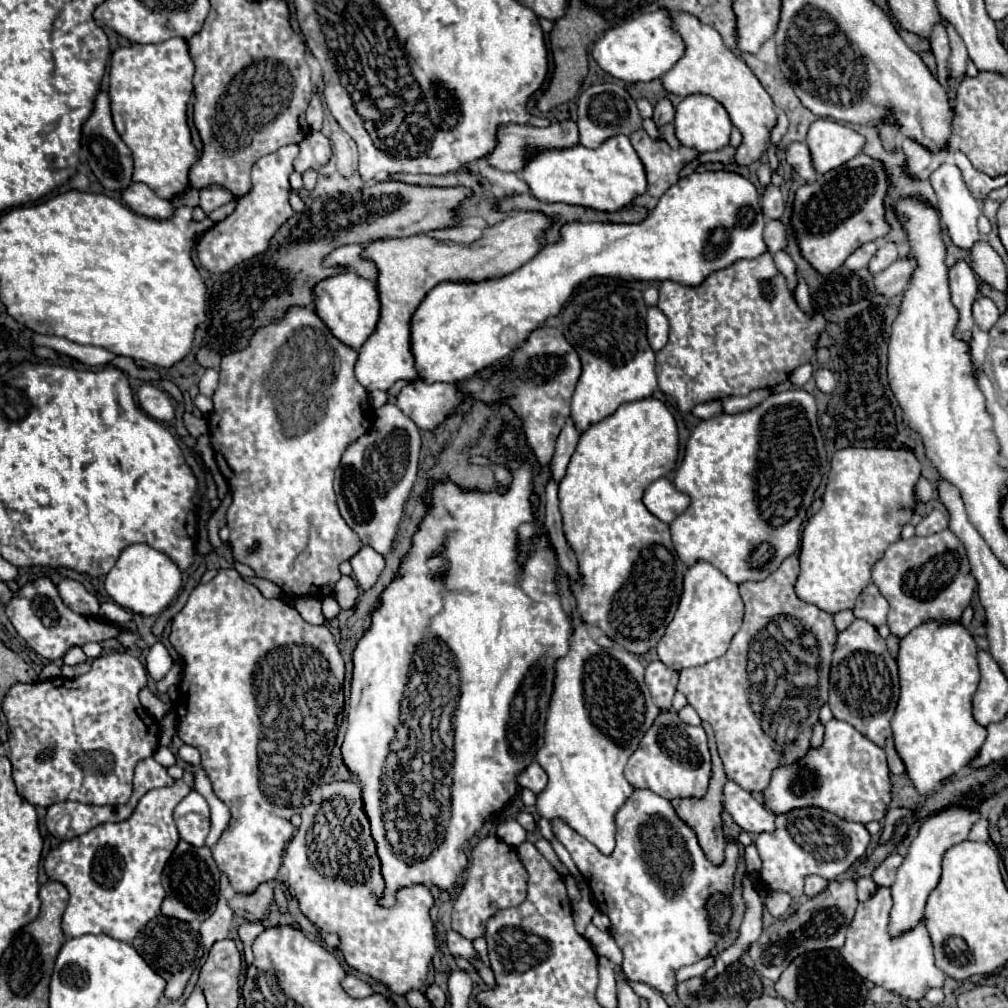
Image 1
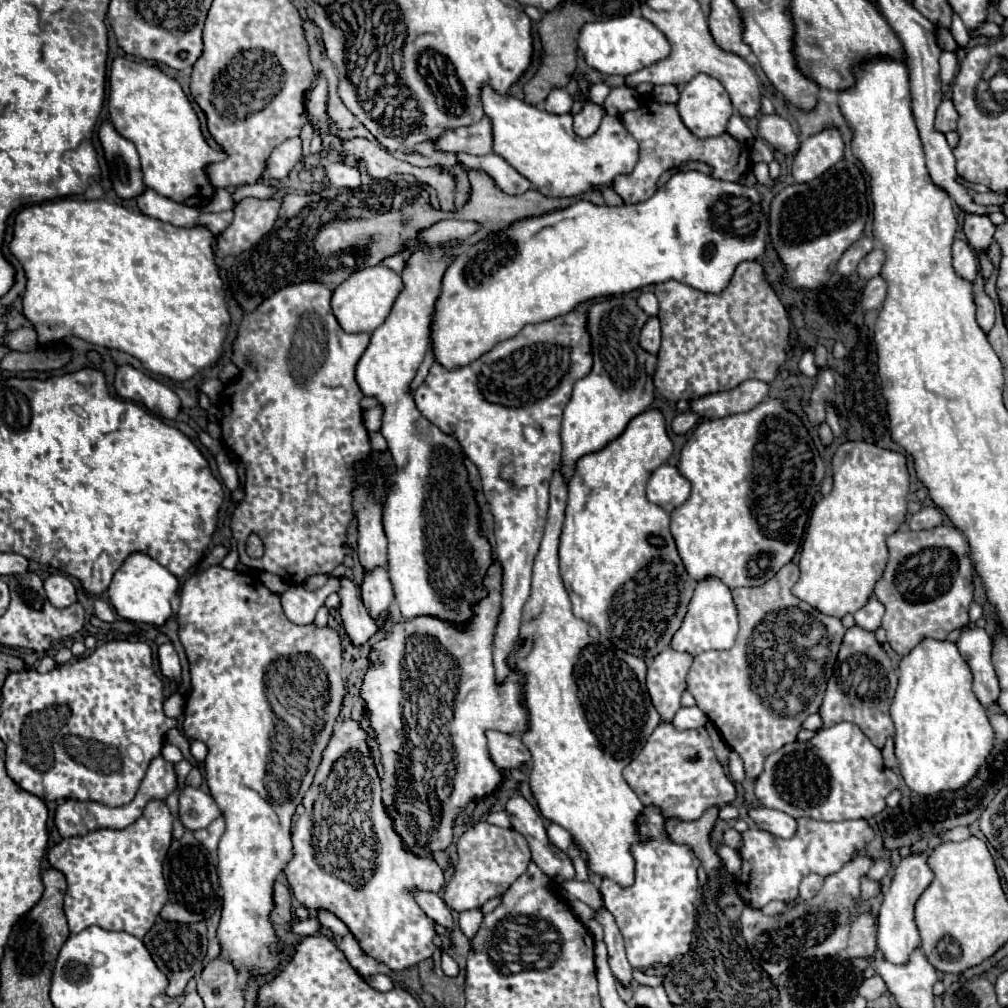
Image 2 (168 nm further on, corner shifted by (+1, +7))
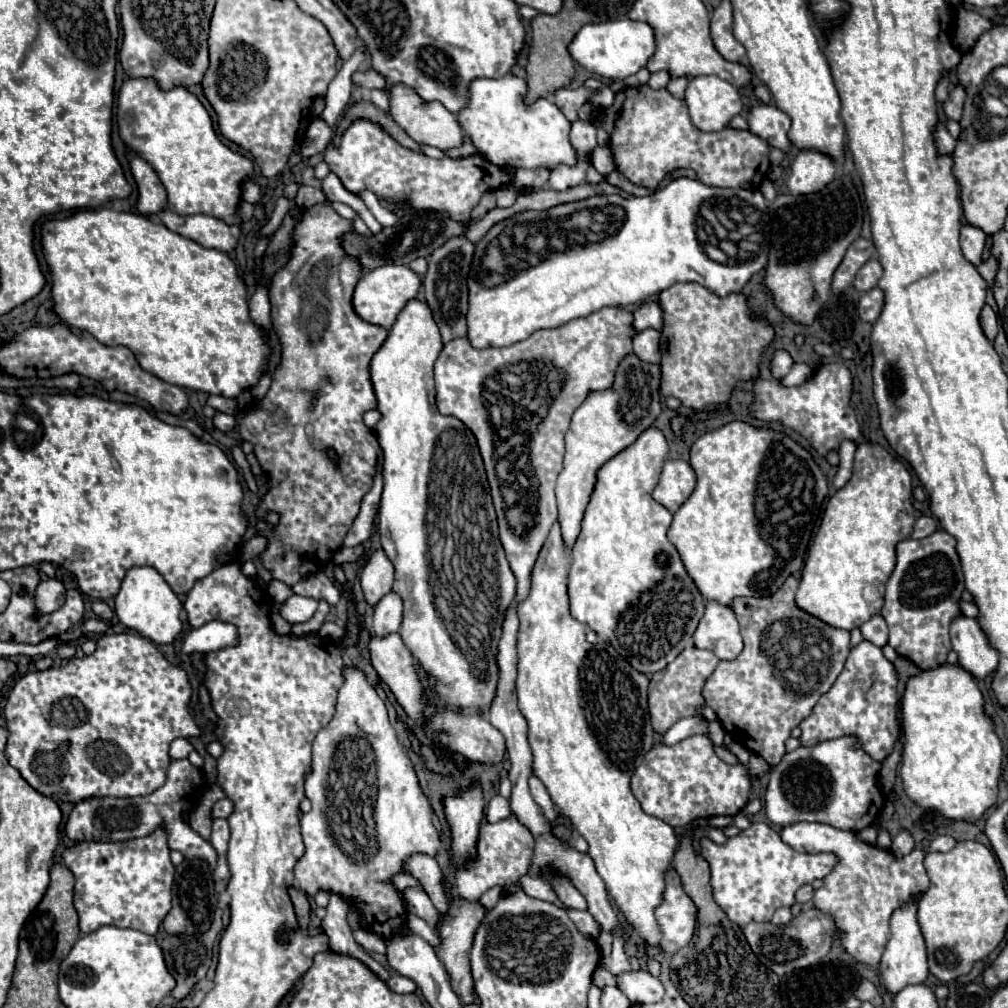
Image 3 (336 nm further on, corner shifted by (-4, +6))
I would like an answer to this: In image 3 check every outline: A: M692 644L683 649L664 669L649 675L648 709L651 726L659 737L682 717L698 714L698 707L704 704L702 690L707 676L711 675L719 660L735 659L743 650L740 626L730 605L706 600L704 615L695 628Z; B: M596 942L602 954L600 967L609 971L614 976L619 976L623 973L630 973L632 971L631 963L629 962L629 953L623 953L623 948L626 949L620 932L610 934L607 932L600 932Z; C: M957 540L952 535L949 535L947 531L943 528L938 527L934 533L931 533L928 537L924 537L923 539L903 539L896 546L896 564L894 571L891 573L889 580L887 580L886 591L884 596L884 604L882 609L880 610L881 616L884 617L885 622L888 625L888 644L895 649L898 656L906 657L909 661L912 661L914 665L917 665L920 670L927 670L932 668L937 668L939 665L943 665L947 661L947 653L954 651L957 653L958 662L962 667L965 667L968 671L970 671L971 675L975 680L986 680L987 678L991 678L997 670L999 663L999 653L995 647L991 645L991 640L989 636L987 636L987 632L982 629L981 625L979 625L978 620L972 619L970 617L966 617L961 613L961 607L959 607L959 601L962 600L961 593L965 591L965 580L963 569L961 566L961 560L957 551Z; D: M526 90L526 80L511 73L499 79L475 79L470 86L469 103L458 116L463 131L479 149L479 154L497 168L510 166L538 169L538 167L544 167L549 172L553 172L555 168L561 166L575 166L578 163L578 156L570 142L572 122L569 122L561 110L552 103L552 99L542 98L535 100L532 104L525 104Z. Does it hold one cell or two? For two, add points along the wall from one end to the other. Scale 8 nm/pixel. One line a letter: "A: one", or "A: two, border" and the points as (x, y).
A: two, border (692, 645), (710, 650), (720, 659)
B: two, border (612, 934), (613, 940), (610, 952), (602, 956)
C: two, border (961, 615), (949, 627), (952, 648)
D: one

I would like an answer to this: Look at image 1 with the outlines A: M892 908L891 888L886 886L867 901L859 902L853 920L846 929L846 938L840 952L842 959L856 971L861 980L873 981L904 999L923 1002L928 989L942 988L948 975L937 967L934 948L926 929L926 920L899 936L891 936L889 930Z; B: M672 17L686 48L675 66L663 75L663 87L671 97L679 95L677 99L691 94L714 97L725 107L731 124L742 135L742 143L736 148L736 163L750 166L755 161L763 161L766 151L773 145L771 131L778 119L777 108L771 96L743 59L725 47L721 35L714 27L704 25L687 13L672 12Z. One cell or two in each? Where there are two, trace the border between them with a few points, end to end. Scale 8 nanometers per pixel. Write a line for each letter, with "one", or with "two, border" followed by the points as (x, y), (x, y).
A: one
B: one

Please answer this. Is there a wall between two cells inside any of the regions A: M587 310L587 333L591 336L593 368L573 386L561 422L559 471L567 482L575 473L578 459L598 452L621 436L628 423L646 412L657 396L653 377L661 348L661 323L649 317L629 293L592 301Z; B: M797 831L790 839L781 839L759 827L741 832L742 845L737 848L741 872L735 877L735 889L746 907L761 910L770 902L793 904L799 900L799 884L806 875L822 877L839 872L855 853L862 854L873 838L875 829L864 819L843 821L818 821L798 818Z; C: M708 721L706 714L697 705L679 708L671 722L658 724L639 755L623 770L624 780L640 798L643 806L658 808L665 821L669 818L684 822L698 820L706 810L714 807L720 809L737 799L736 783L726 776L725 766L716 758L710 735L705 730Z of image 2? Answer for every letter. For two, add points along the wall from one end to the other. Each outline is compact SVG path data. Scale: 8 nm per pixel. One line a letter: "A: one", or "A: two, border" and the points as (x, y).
A: two, border (648, 316), (639, 333), (638, 342), (643, 349), (656, 355)
B: one
C: two, border (670, 723), (679, 730), (704, 727)

